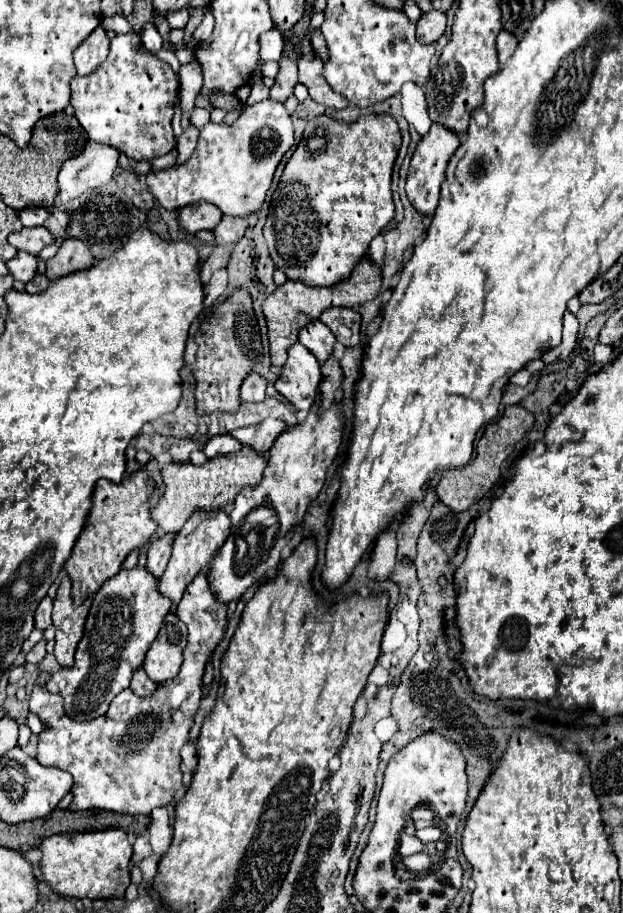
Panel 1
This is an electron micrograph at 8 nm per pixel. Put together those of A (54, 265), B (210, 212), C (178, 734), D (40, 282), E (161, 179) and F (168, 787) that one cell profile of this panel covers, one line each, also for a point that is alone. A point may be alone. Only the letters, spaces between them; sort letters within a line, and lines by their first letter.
A
B
C F
D
E

